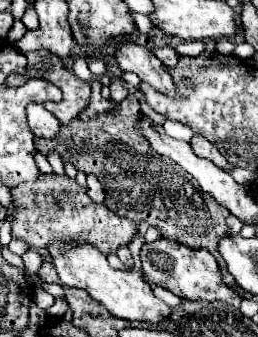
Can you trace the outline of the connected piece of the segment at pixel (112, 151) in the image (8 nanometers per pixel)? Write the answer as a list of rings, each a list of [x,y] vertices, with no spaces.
[[[128,95],[118,105],[118,113],[110,111],[90,121],[74,119],[72,123],[62,125],[54,139],[36,139],[36,149],[42,155],[54,151],[64,163],[72,163],[76,171],[96,175],[106,193],[106,207],[116,215],[132,221],[146,221],[148,225],[158,227],[166,239],[196,249],[206,247],[218,263],[224,261],[222,255],[218,255],[218,241],[228,233],[224,207],[210,195],[204,195],[182,167],[156,155],[138,123],[140,105],[134,95]]]

